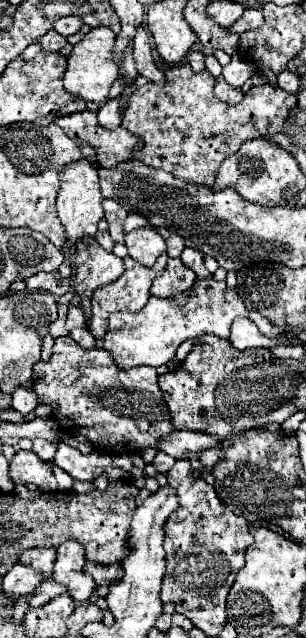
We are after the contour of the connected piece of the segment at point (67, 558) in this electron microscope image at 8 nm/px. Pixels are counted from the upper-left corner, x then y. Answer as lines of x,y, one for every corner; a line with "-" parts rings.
66,541
56,551
58,555
52,579
56,583
62,583
74,601
88,601
96,583
84,573
84,547
76,541

